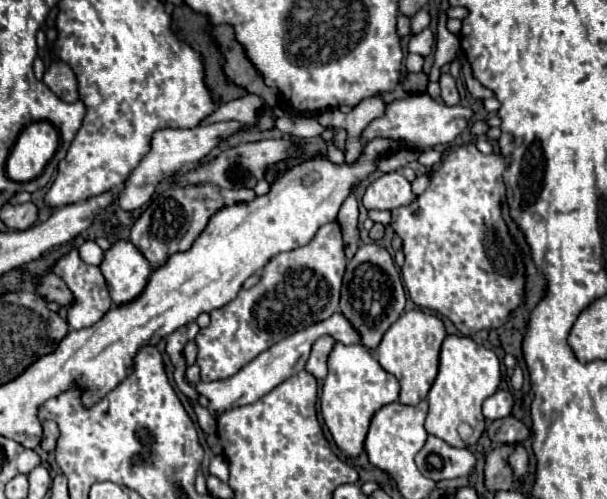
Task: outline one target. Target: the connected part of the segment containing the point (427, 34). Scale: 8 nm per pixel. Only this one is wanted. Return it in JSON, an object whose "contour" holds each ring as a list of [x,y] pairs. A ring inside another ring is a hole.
{"contour":[[[425,28],[423,32],[411,36],[409,52],[415,52],[415,54],[421,54],[421,56],[427,56],[427,54],[431,52],[431,46],[433,46],[433,32],[431,32],[429,28]]]}

